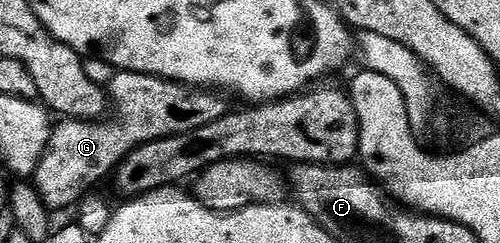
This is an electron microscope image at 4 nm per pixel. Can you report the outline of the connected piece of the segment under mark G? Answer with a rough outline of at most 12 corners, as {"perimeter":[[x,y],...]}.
{"perimeter":[[118,71],[111,115],[52,126],[35,184],[76,206],[149,141],[223,119],[208,87]]}

